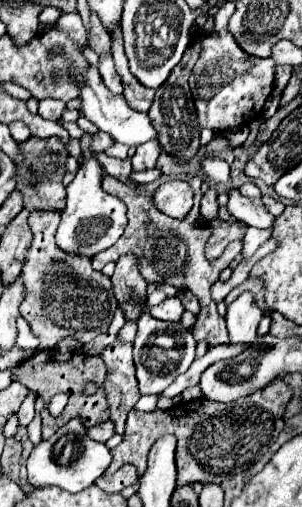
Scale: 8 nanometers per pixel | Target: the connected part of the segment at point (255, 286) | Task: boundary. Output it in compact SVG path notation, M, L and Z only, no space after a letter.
M248 278L246 282L242 282L240 286L236 286L228 296L226 296L226 304L230 304L238 294L242 294L242 292L252 292L254 294L254 300L256 300L256 304L260 306L260 309L266 309L266 303L264 300L264 291L263 291L263 282L260 278L252 279Z

